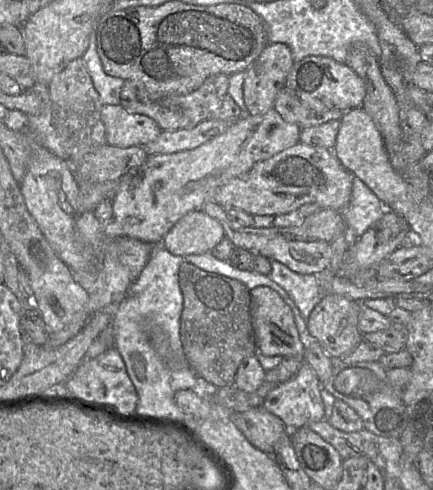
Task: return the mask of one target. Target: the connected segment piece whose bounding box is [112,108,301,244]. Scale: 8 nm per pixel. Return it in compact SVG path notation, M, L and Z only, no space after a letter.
M273 108L263 115L242 115L233 121L223 134L195 149L172 154L149 155L140 167L130 170L119 180L118 190L113 197L112 220L122 225L123 236L148 244L161 244L164 236L179 219L189 212L201 210L205 203L213 202L219 187L247 174L255 163L267 160L296 145L299 142L300 130L298 125L286 122Z

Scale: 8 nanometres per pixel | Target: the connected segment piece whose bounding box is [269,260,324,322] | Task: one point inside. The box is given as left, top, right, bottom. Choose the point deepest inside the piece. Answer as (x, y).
(304, 289)

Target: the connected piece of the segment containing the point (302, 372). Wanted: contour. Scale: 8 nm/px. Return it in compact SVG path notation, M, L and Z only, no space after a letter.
M305 361L297 373L287 381L282 382L272 389L264 399L261 406L266 411L277 416L288 430L307 427L310 423L324 420L324 404L320 394L322 384L312 368Z

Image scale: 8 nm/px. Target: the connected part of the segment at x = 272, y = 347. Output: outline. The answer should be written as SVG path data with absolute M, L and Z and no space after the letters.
M260 286L250 291L251 316L256 348L264 356L303 358L306 340L299 335L290 307L277 292L269 287Z

